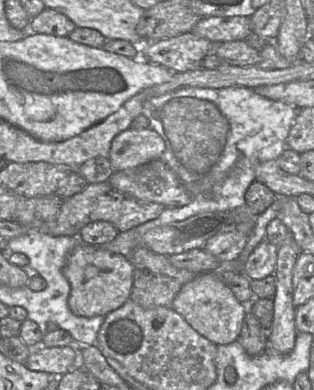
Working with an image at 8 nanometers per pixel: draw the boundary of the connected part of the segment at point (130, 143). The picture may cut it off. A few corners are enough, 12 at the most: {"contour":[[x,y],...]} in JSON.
{"contour":[[153,129],[114,137],[114,172],[161,157],[166,144]]}

